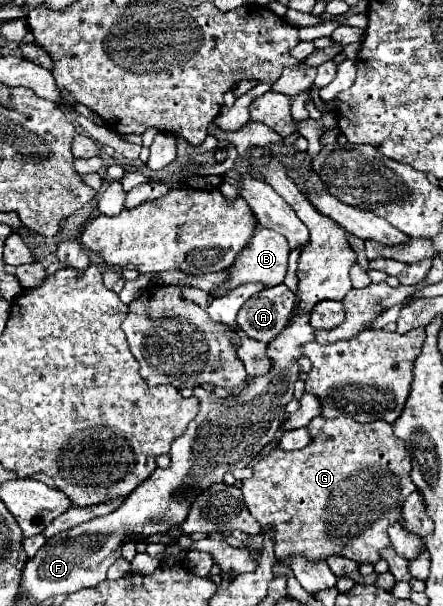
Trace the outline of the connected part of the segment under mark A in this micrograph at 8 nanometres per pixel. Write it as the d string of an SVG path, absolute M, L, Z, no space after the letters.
M273 286L251 296L237 314L237 326L253 340L273 342L287 326L287 314L295 294L285 286Z

